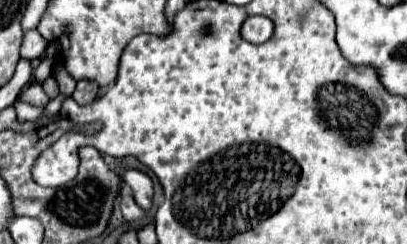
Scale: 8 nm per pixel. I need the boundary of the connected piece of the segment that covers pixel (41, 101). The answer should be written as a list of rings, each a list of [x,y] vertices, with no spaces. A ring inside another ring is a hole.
[[[39,84],[25,86],[17,98],[23,100],[23,102],[27,102],[27,104],[33,104],[33,106],[37,106],[37,108],[45,108],[47,102],[49,102],[47,94],[43,92],[43,88],[41,88]]]

